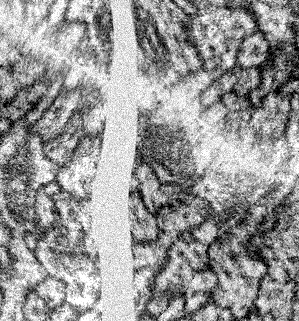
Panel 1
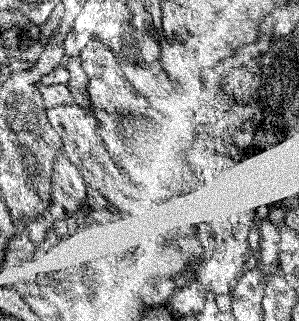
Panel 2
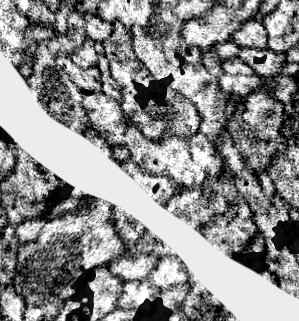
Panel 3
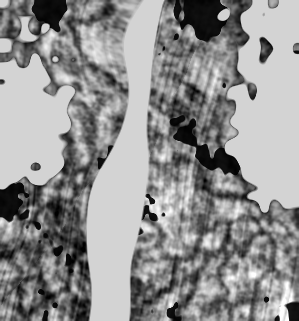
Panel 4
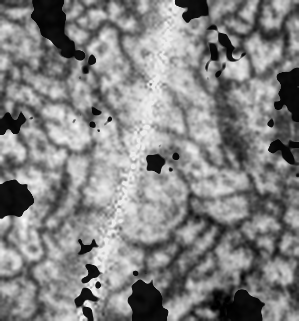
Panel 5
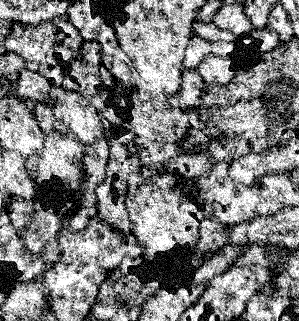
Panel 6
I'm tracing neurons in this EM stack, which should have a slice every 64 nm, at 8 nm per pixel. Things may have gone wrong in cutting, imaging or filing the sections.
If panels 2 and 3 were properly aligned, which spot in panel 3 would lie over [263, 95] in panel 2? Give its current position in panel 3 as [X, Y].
[291, 125]

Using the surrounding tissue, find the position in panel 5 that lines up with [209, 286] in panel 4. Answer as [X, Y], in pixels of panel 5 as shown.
[177, 287]

